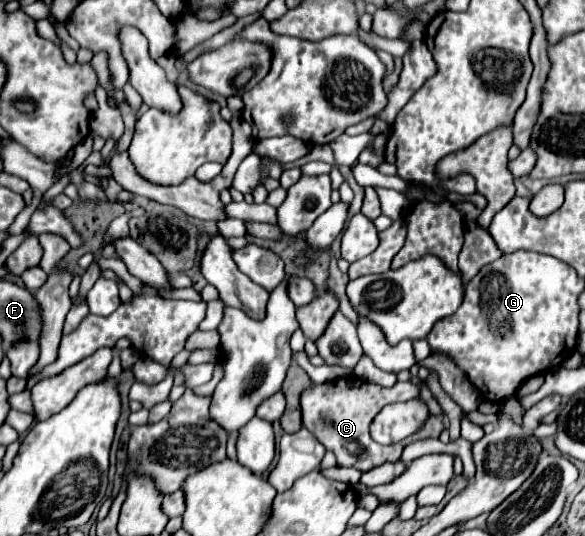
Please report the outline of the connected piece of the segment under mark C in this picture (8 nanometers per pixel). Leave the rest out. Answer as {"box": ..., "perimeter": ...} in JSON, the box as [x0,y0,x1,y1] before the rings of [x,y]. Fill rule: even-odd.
{"box":[301,375,449,471],"perimeter":[[[347,375],[331,383],[323,385],[311,385],[301,393],[301,411],[303,411],[303,427],[309,429],[317,441],[323,443],[325,449],[333,451],[337,455],[337,465],[341,467],[355,467],[359,471],[369,471],[373,467],[379,467],[387,461],[397,461],[401,457],[401,451],[405,445],[425,439],[425,437],[439,437],[443,429],[449,427],[449,417],[445,413],[441,415],[429,415],[423,427],[415,433],[409,435],[407,439],[395,443],[395,445],[379,445],[371,439],[369,435],[369,425],[375,419],[375,415],[387,405],[387,403],[397,403],[397,401],[411,401],[419,399],[419,387],[413,383],[395,383],[391,389],[367,383],[359,379],[357,375]]]}

